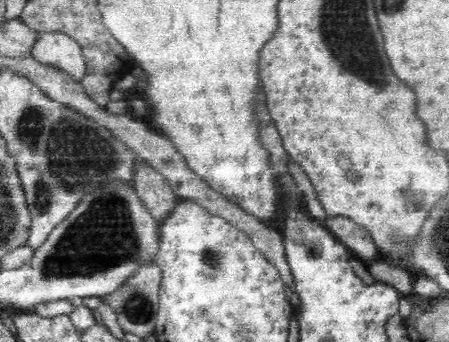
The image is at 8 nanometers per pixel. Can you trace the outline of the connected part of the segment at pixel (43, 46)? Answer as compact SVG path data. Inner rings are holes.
M39 32L32 54L39 62L53 65L77 82L86 76L86 62L80 44L64 32Z

